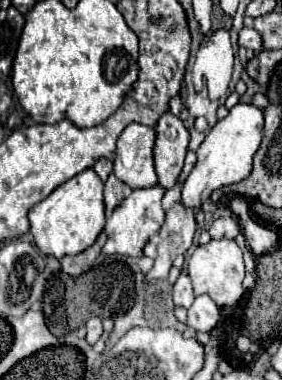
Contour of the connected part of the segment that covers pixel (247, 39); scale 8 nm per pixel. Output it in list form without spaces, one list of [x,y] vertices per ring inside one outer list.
[[[243,28],[239,32],[239,46],[245,46],[245,48],[251,48],[255,52],[261,52],[263,44],[261,44],[261,36],[253,30],[253,28]]]

